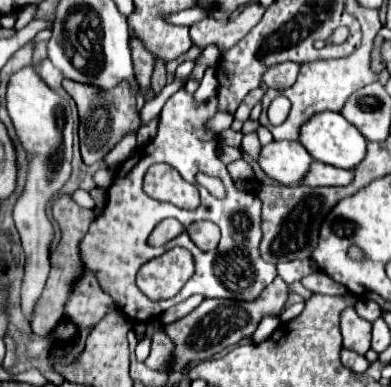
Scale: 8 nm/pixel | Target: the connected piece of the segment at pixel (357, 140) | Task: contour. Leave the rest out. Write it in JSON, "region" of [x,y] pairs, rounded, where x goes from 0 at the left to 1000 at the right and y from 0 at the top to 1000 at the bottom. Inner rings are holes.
{"region":[[[829,287],[803,297],[772,333],[767,333],[767,370],[788,385],[788,395],[824,421],[870,432],[870,437],[905,437],[910,426],[921,426],[921,416],[936,406],[936,375],[941,364],[931,359],[931,349],[900,323],[890,318],[870,292],[854,287]]]}

